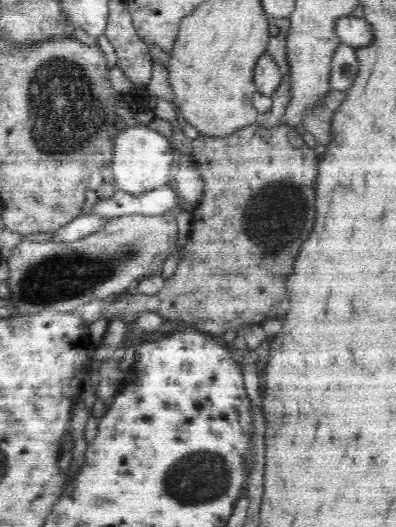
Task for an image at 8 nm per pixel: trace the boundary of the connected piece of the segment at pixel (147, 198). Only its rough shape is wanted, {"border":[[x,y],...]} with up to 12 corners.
{"border":[[173,185],[140,196],[116,189],[90,215],[108,218],[176,213],[181,205]]}

